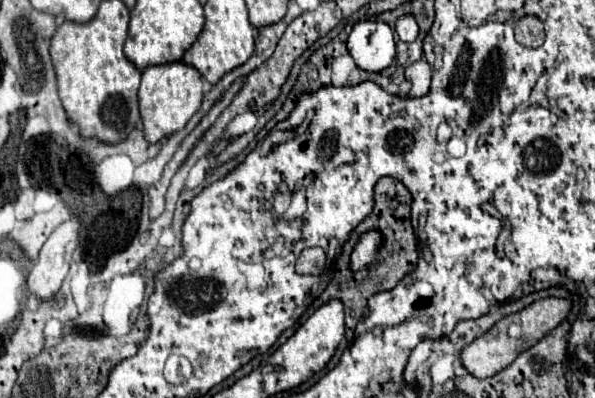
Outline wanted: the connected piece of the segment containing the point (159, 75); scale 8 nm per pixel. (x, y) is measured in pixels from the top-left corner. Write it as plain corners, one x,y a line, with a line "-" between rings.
181,61
147,67
143,71
143,81
139,87
139,107
143,119
143,133
147,141
159,143
161,139
181,131
187,125
187,121
199,111
201,101
203,101
203,79
193,67

